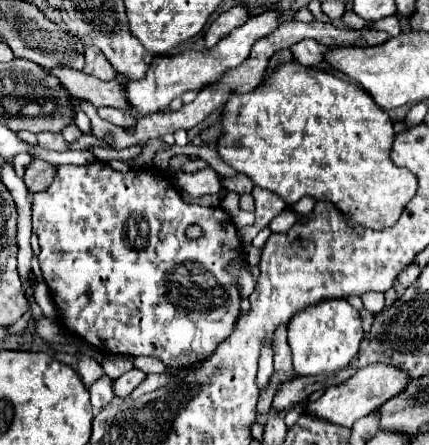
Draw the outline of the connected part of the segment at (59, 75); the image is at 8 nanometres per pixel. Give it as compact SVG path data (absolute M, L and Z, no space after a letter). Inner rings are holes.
M65 66L47 72L59 80L59 84L67 90L67 94L73 100L91 102L95 108L113 106L113 108L127 110L127 106L123 106L123 94L119 94L119 84L117 84L121 78L117 78L115 82L99 82L99 78L93 78L85 72L65 68Z

